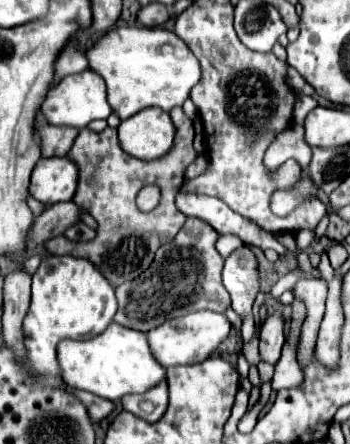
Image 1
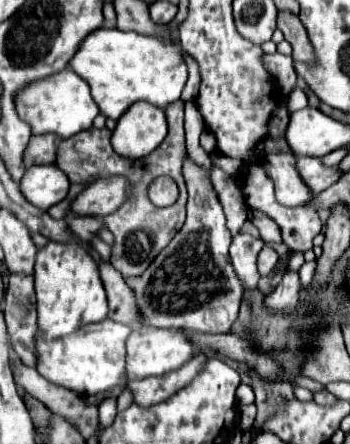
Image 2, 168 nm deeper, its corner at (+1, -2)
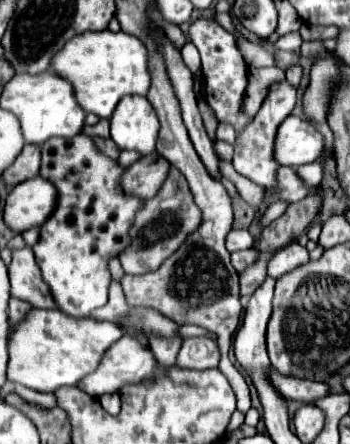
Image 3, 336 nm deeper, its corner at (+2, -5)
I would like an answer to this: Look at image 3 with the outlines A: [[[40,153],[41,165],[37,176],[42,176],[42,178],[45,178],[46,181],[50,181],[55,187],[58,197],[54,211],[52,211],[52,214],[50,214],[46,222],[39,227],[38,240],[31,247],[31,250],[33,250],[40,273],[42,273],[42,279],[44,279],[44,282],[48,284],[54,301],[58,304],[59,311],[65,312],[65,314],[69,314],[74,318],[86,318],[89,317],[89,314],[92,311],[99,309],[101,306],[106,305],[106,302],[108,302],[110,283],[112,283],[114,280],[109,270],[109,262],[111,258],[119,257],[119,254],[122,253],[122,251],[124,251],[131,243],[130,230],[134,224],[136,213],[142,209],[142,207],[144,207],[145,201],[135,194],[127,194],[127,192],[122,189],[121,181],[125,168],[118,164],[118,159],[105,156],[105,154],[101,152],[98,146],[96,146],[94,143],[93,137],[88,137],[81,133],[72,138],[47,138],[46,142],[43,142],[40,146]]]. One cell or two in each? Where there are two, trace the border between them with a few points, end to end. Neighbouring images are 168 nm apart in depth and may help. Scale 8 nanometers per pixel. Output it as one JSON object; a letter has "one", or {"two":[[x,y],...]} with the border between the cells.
{"A":"one"}

